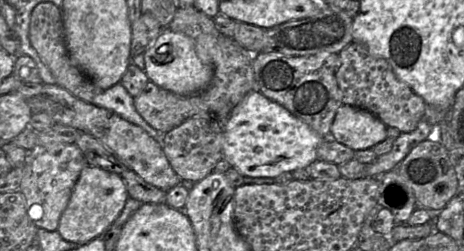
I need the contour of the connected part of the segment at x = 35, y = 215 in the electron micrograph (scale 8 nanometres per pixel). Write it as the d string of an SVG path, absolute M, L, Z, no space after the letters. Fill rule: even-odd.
M75 144L38 147L28 152L19 191L24 196L27 215L37 228L57 231L61 214L85 166L87 164L82 152Z

